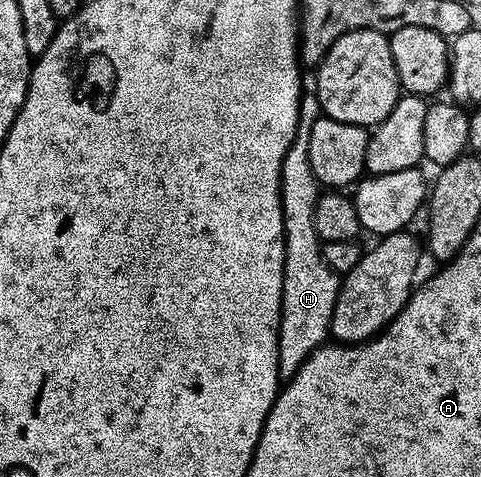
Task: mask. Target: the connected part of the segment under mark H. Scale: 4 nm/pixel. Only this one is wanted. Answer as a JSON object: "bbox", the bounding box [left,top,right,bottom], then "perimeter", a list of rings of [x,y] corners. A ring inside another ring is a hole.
{"bbox":[279,205,340,380],"perimeter":[[[288,205],[283,211],[283,243],[285,260],[283,261],[283,315],[279,317],[279,377],[290,380],[314,350],[328,341],[333,308],[339,295],[340,275],[329,268],[323,259],[321,240],[315,235],[311,210],[303,206]]]}

